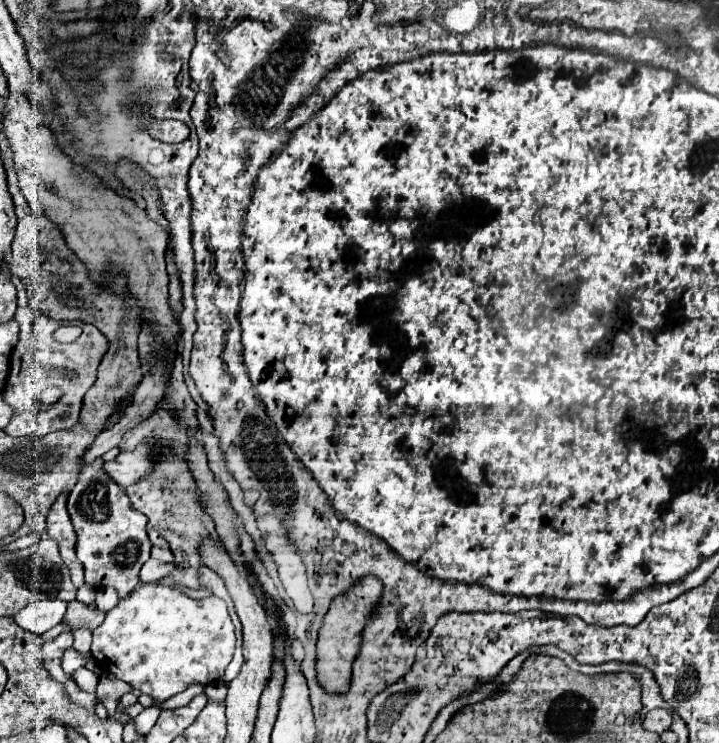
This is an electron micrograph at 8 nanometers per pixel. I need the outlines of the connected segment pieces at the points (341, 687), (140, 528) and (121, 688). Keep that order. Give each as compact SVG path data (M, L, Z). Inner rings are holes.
M362 577L346 593L332 599L328 613L324 615L322 627L318 629L318 649L316 649L316 679L326 693L346 693L352 679L352 663L360 653L362 631L368 617L374 613L382 597L382 581L378 577Z
M102 459L86 465L76 487L68 495L68 515L76 529L76 557L84 565L84 581L94 587L114 587L118 597L126 597L140 583L140 567L150 557L150 541L146 533L146 517L138 513L126 493L106 477Z
M106 673L100 675L100 683L98 683L96 693L108 697L108 699L104 699L104 707L108 709L109 717L115 719L123 726L130 721L130 716L116 712L116 701L118 701L122 695L128 693L128 691L130 691L130 687L128 687L124 681L118 681L116 677L108 677Z

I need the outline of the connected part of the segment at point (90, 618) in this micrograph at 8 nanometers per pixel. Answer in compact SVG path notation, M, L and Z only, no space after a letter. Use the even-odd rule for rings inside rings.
M72 601L68 605L64 623L68 623L70 629L82 629L82 627L94 627L98 621L98 613L86 605L78 605L78 601Z

